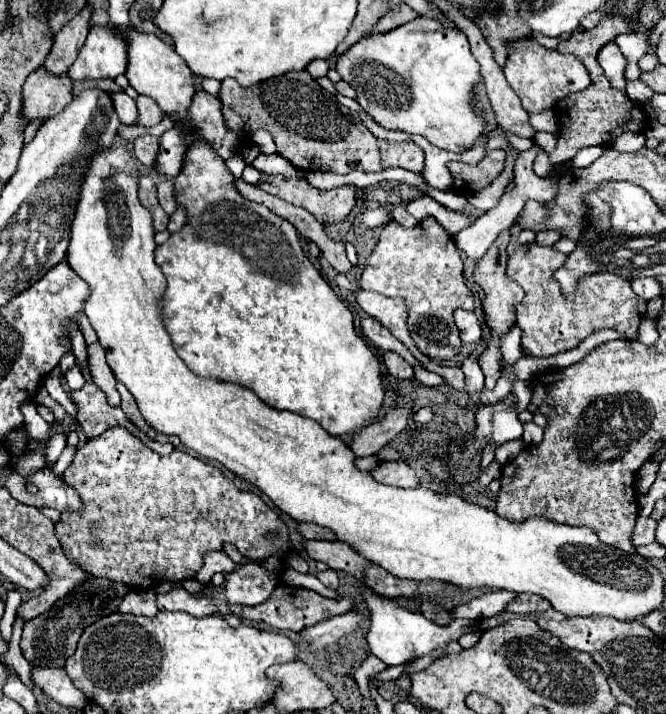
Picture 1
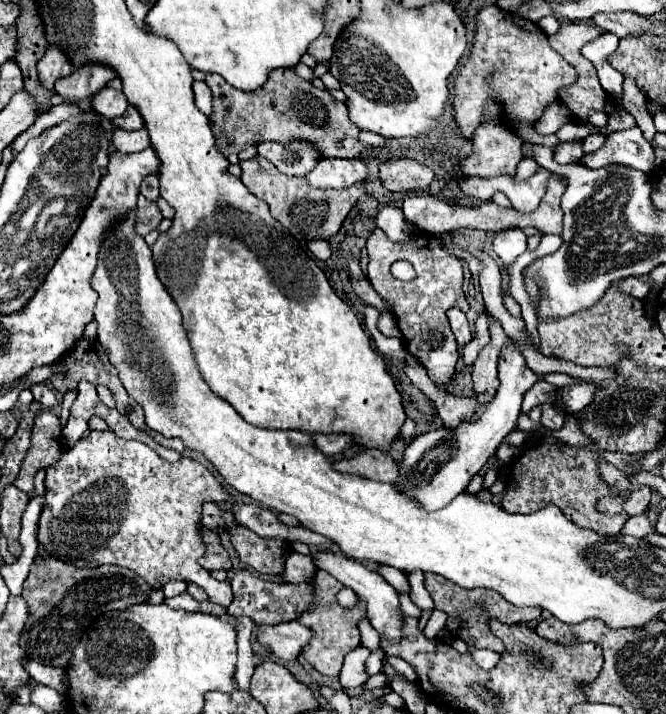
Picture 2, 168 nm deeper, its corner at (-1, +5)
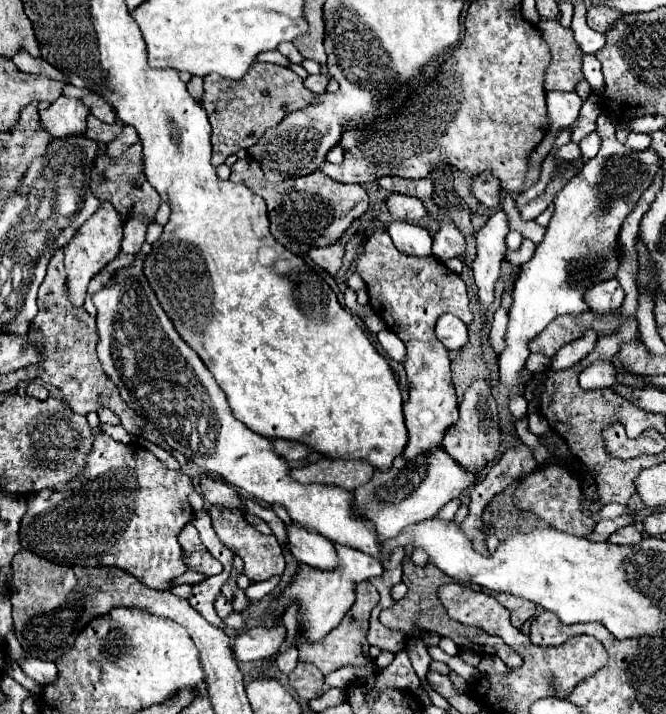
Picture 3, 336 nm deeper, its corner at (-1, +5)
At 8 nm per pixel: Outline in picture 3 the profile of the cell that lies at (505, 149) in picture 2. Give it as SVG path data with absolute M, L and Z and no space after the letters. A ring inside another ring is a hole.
M489 172L479 174L477 178L473 178L471 184L471 196L477 198L483 206L489 208L497 208L499 206L499 180L495 176L491 176Z

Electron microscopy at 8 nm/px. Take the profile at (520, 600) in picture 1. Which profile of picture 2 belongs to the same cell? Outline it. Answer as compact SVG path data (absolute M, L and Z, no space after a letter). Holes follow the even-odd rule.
M425 574L425 588L427 588L427 592L431 592L435 608L437 610L445 610L449 614L447 628L451 630L451 634L455 638L461 638L461 640L475 638L475 648L487 648L487 638L491 634L491 630L489 630L491 620L501 620L503 624L517 624L517 622L535 620L543 612L543 608L537 608L537 606L533 606L533 608L511 606L511 602L507 602L495 590L487 590L487 588L465 590L461 586L451 584L447 578L443 578L439 574Z

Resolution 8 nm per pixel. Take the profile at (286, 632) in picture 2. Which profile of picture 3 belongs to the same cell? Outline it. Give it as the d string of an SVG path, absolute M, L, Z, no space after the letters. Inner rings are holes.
M283 626L275 628L253 628L239 634L233 642L235 660L251 662L251 660L265 660L277 654L279 646L283 644L285 630Z

